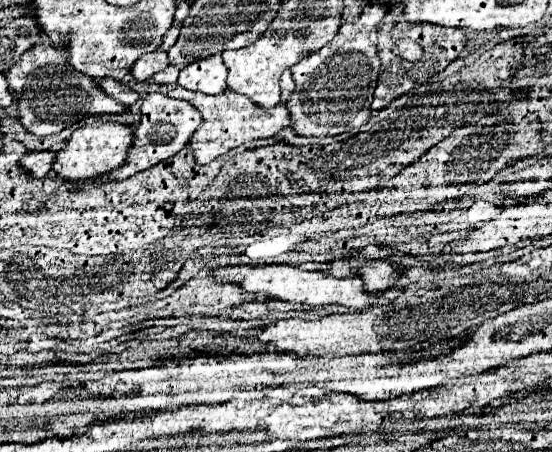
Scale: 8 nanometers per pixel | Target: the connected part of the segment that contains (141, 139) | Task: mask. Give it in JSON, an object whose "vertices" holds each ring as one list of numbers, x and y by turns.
{"vertices":[[160,92,148,94,144,98,140,110,142,110,142,120,140,120,138,130,134,132,134,144,130,146,126,164,116,168,112,174,100,178,98,182,104,184,104,182,110,182,110,180,116,180,116,182,126,180,126,178,130,178,130,176,134,176,134,174,138,174,142,170,148,170,150,166,154,166,154,164,158,164,162,160,174,156,176,152,180,152,188,144,194,128,198,128,198,124,202,124,200,112,194,112,194,108,190,104,186,104,184,100,168,98,168,96,160,94]]}

